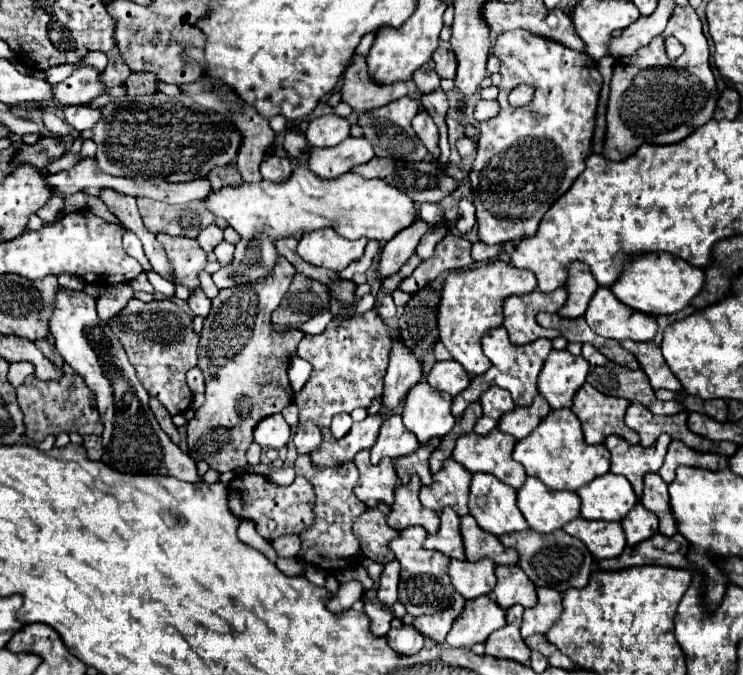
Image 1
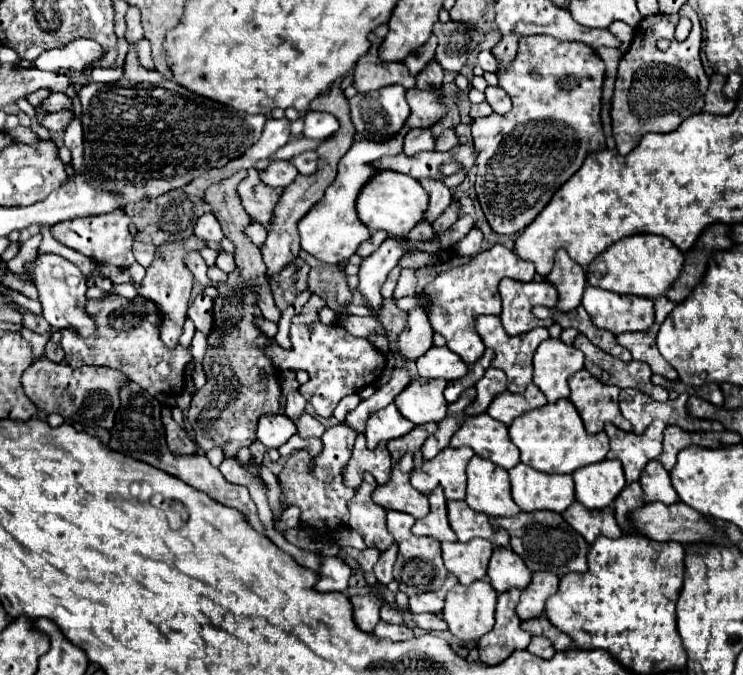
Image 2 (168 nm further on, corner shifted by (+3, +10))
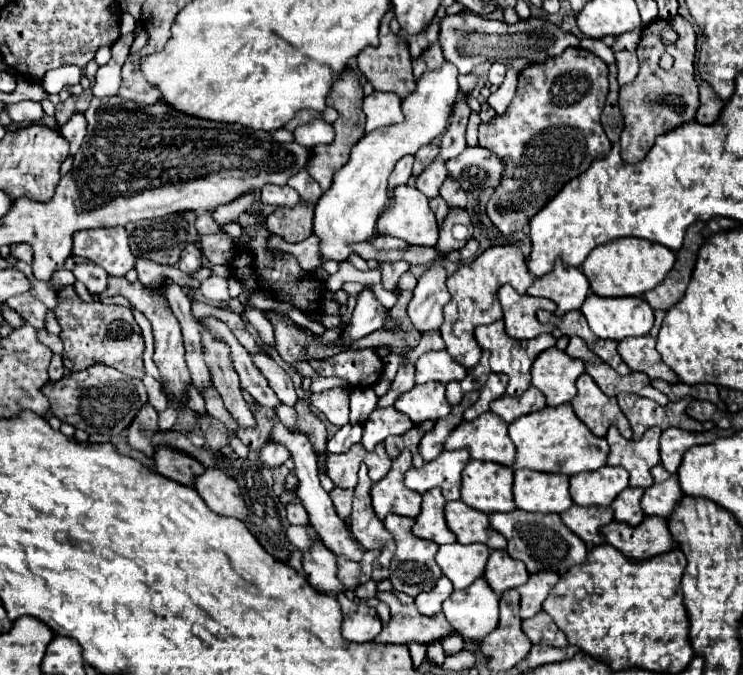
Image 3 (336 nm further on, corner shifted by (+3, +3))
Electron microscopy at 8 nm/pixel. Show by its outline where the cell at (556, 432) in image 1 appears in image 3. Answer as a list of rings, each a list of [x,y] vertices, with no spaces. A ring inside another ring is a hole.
[[[564,403],[560,407],[544,407],[542,411],[518,417],[508,425],[510,439],[516,445],[514,469],[532,469],[544,473],[576,475],[582,471],[594,471],[606,465],[608,443],[604,437],[596,437],[588,427],[574,415],[572,405]]]

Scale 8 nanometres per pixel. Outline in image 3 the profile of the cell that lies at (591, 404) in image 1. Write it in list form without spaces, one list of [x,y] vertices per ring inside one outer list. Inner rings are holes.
[[[582,373],[576,381],[578,395],[572,399],[574,413],[578,419],[598,437],[604,437],[608,427],[614,425],[626,439],[632,439],[628,419],[620,411],[616,397],[604,395],[588,373]]]

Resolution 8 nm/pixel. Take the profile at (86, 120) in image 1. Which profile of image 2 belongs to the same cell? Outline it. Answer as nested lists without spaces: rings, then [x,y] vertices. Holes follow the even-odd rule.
[[[54,92],[50,94],[46,100],[42,100],[42,110],[44,112],[56,112],[56,110],[64,110],[64,108],[72,108],[71,99],[64,93]]]

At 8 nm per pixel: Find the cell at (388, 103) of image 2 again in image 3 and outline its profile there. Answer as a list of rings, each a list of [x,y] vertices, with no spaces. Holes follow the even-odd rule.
[[[378,93],[364,97],[362,111],[366,113],[364,133],[370,133],[380,127],[396,125],[404,121],[404,113],[400,109],[400,97],[396,93]]]

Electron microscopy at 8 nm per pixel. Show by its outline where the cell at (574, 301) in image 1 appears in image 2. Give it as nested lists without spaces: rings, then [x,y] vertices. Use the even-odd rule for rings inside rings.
[[[564,250],[556,252],[554,268],[546,274],[546,280],[558,290],[558,304],[560,312],[570,312],[572,308],[580,306],[582,294],[586,290],[586,274],[584,268],[578,266]]]

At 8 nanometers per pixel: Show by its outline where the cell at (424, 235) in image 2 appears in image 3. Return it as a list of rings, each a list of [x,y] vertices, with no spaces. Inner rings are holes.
[[[442,197],[432,199],[432,201],[430,201],[430,209],[434,211],[434,215],[436,215],[436,219],[438,219],[438,227],[442,227],[442,223],[444,223],[444,219],[446,219],[446,215],[448,215],[446,201],[444,201]]]

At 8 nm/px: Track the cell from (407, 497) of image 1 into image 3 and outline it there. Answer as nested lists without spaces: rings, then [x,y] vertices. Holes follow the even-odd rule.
[[[402,451],[394,461],[390,473],[374,483],[372,487],[372,507],[378,515],[378,519],[384,519],[388,513],[404,515],[416,519],[420,515],[420,503],[422,495],[410,491],[404,485],[404,473],[412,467],[412,455],[408,451]]]

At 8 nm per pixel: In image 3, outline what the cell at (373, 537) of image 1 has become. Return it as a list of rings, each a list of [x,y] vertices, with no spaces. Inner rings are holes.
[[[362,465],[360,481],[354,487],[354,505],[350,515],[352,535],[360,541],[364,549],[382,549],[388,541],[392,541],[392,533],[376,517],[370,505],[370,489],[372,489],[372,481],[368,477],[368,469]]]

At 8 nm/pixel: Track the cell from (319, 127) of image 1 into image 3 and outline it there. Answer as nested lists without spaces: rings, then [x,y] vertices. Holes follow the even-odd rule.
[[[314,119],[306,125],[300,125],[296,131],[294,131],[294,139],[298,145],[306,147],[306,149],[312,149],[320,143],[330,143],[330,139],[334,139],[334,127],[332,123],[326,123],[324,119]]]

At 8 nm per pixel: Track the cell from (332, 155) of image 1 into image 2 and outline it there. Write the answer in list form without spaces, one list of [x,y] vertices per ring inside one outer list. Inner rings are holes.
[[[308,150],[308,152],[302,152],[298,156],[294,156],[292,160],[292,166],[296,166],[296,170],[304,176],[310,176],[316,172],[316,162],[318,162],[318,154],[314,150]]]

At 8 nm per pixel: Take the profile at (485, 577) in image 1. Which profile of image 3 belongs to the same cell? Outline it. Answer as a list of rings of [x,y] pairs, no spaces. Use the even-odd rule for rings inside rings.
[[[482,543],[472,545],[442,545],[436,553],[436,563],[444,571],[444,575],[452,581],[454,589],[466,589],[476,579],[484,575],[486,561],[490,557],[490,549]]]

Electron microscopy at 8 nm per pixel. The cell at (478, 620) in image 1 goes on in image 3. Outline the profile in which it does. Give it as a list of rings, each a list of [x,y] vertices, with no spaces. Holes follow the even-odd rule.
[[[478,579],[470,587],[454,591],[442,611],[458,635],[482,641],[498,625],[498,595],[490,591],[486,579]]]

